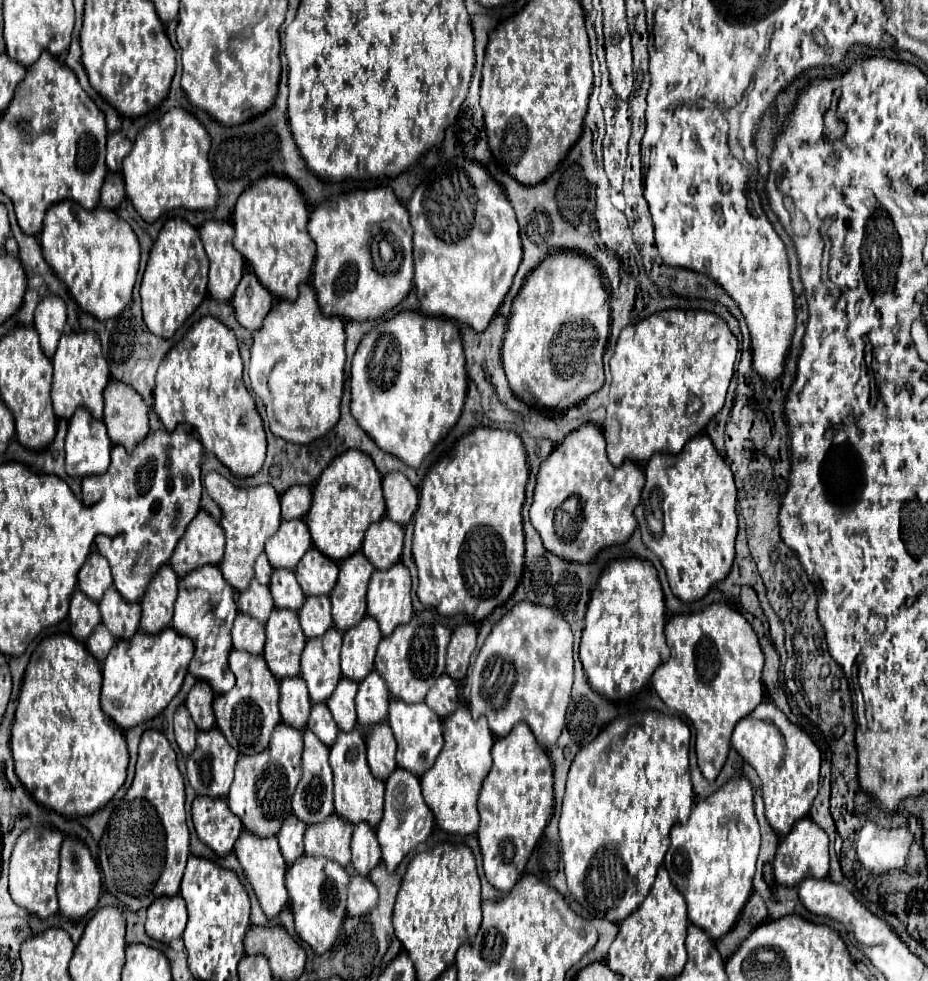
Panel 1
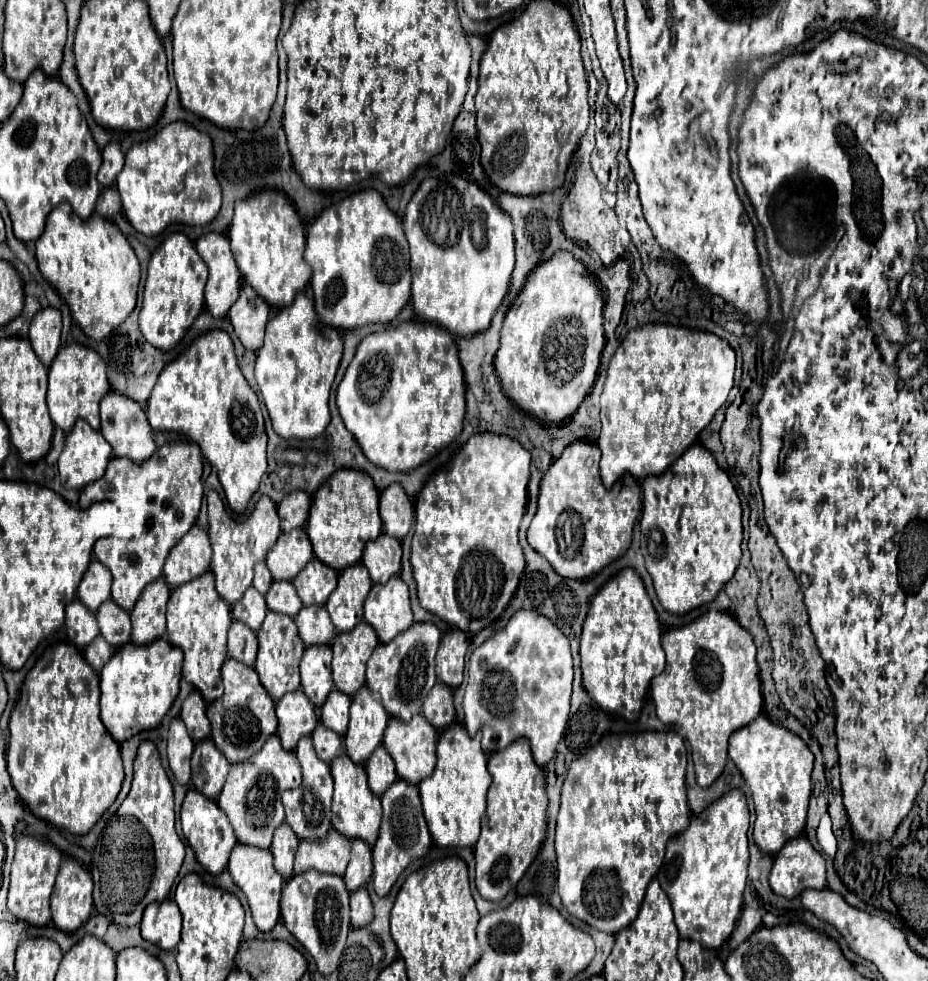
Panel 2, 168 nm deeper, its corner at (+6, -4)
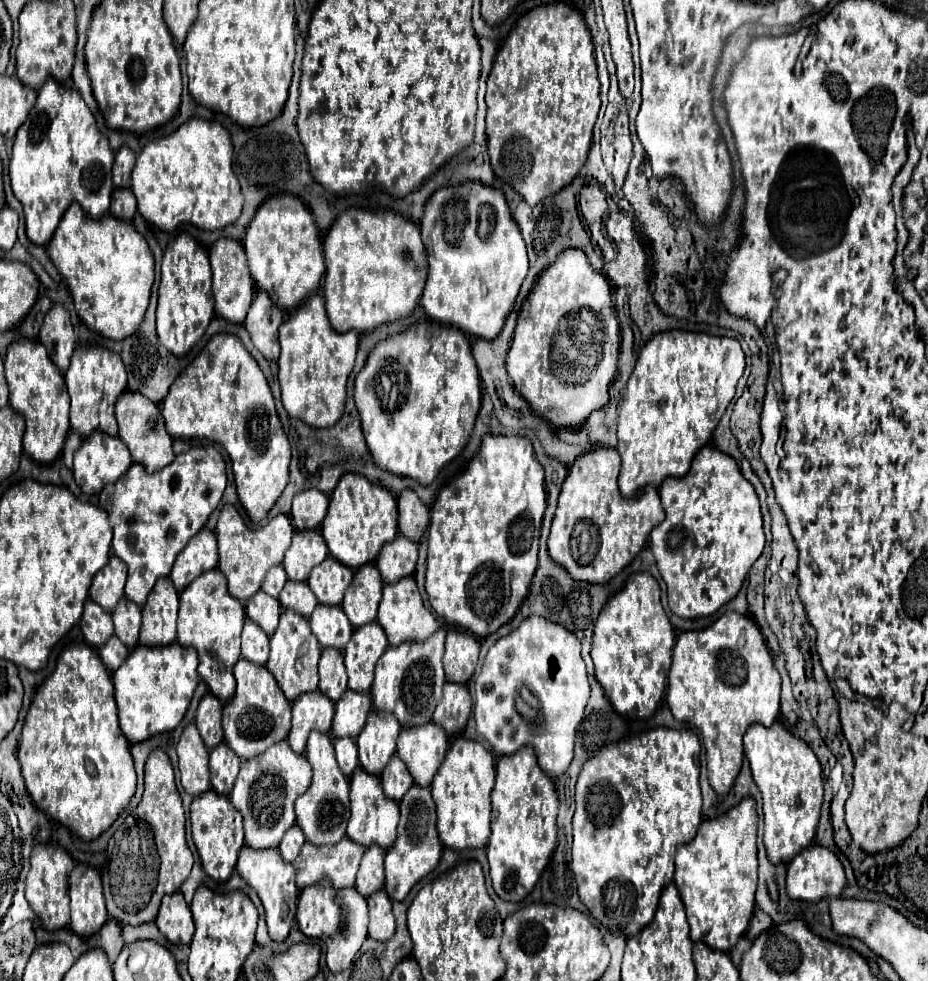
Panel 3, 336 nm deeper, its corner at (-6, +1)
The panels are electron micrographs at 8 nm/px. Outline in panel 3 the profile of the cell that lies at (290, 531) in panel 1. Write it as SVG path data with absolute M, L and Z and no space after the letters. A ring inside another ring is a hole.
M319 530L295 532L293 542L283 558L283 568L289 580L307 580L313 566L327 558L327 546Z

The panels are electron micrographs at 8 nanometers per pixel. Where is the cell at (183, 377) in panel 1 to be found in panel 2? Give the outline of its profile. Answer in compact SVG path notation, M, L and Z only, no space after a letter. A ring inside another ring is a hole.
M213 329L199 335L189 349L185 349L173 363L169 363L161 371L159 381L147 403L147 419L153 431L183 433L185 437L195 441L201 447L205 459L213 467L217 467L229 507L235 513L243 513L247 509L251 497L259 489L263 473L267 471L267 433L263 427L263 415L257 395L241 375L233 343L225 331Z

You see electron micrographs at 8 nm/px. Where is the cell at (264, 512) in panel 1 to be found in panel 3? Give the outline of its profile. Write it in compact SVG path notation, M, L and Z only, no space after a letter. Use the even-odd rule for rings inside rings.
M225 504L217 522L217 540L219 540L219 570L225 574L227 584L229 584L229 592L239 598L239 600L249 600L249 596L253 596L263 582L265 572L271 566L281 564L285 550L291 544L291 536L295 532L291 520L287 514L277 514L273 520L269 520L267 526L263 528L247 528L243 518L239 516L239 512L233 508L233 504Z

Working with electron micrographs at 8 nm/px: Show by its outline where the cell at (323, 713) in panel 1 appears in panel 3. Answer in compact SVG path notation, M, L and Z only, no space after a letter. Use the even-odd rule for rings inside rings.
M333 738L333 748L337 756L337 764L345 776L351 776L351 772L359 766L357 764L357 744L353 738Z

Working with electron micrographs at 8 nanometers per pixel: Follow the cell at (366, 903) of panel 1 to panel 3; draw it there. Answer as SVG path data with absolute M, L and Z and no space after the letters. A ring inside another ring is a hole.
M377 890L367 898L367 904L369 904L369 936L379 942L385 942L395 932L391 898L383 890Z

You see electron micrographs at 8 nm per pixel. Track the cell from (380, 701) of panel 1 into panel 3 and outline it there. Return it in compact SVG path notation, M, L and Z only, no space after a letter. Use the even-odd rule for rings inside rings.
M375 708L369 712L367 722L357 736L359 762L369 772L379 776L389 758L395 754L395 740L401 732L401 724L391 712L377 712Z

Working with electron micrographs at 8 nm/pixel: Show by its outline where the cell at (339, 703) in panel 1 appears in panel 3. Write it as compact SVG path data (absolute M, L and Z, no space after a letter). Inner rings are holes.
M347 690L339 702L335 702L335 718L333 718L333 736L349 736L357 738L357 732L365 726L365 716L371 710L373 702L369 694Z

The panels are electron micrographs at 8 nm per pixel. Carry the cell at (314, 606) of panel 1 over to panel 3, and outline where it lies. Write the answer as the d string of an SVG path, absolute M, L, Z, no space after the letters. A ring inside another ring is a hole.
M317 604L315 612L309 616L309 624L321 648L343 650L353 632L353 626L349 624L345 612L339 606Z

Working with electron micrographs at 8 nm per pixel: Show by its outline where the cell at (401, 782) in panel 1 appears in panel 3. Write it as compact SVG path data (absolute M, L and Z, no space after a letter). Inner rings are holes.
M413 784L409 792L399 800L399 810L401 820L397 828L397 840L385 856L385 892L389 892L391 900L403 900L413 888L413 884L437 866L443 852L443 844L435 828L435 804L429 788Z

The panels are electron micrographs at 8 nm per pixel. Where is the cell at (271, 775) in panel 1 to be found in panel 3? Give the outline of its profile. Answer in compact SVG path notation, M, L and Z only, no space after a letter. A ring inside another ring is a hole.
M285 740L277 742L273 748L267 748L267 752L261 756L241 764L241 772L235 780L229 800L243 814L247 846L255 850L279 846L283 834L295 824L293 802L309 788L311 776L311 764L303 754L295 754Z

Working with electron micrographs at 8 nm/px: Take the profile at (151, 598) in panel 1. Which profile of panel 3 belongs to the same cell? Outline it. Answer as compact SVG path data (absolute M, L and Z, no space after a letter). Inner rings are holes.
M171 578L157 580L149 600L143 606L143 626L139 634L139 644L143 646L165 646L175 642L177 636L177 606L179 592L175 590Z

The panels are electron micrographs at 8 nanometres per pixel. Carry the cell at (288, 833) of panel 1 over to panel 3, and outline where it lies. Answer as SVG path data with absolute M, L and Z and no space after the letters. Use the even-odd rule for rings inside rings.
M293 824L293 828L289 828L289 832L283 836L283 840L279 844L283 860L285 862L295 862L295 858L299 856L303 844L305 844L305 834L297 824Z

